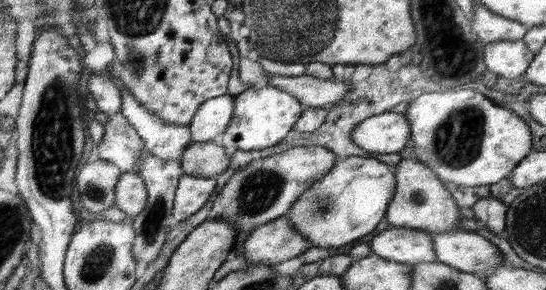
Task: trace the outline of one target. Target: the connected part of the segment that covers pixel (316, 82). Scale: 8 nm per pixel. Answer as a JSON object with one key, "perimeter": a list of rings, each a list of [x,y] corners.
{"perimeter":[[[267,74],[269,86],[286,90],[295,95],[304,108],[310,106],[327,107],[346,98],[350,92],[349,81],[329,79],[321,80],[303,74],[302,76],[287,77],[283,75]]]}

